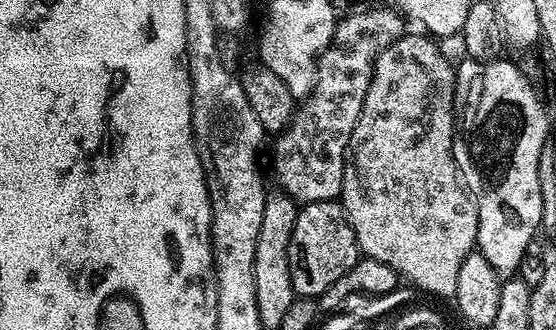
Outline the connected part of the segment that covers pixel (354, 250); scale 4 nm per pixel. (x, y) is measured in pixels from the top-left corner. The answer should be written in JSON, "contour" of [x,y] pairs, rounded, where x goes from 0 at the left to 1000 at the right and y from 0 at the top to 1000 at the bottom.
{"contour":[[[577,606],[545,618],[536,633],[532,685],[525,697],[525,733],[518,745],[518,806],[525,818],[525,867],[538,900],[576,903],[604,842],[612,842],[647,785],[640,709],[626,673],[622,642],[608,606]]]}

